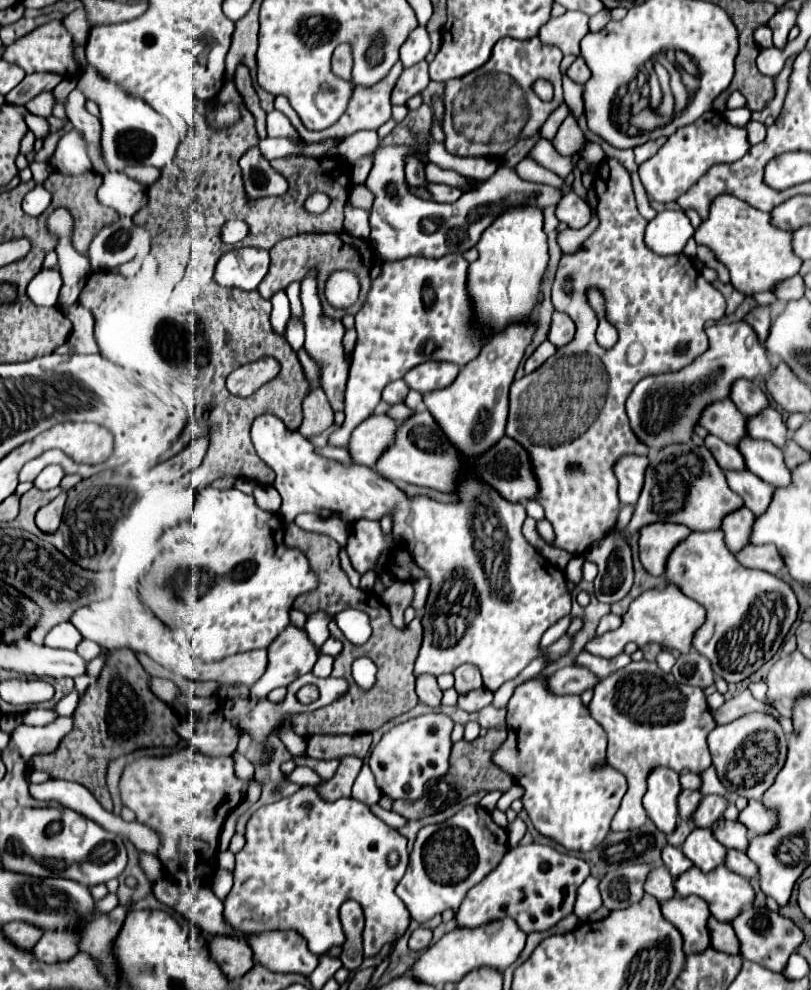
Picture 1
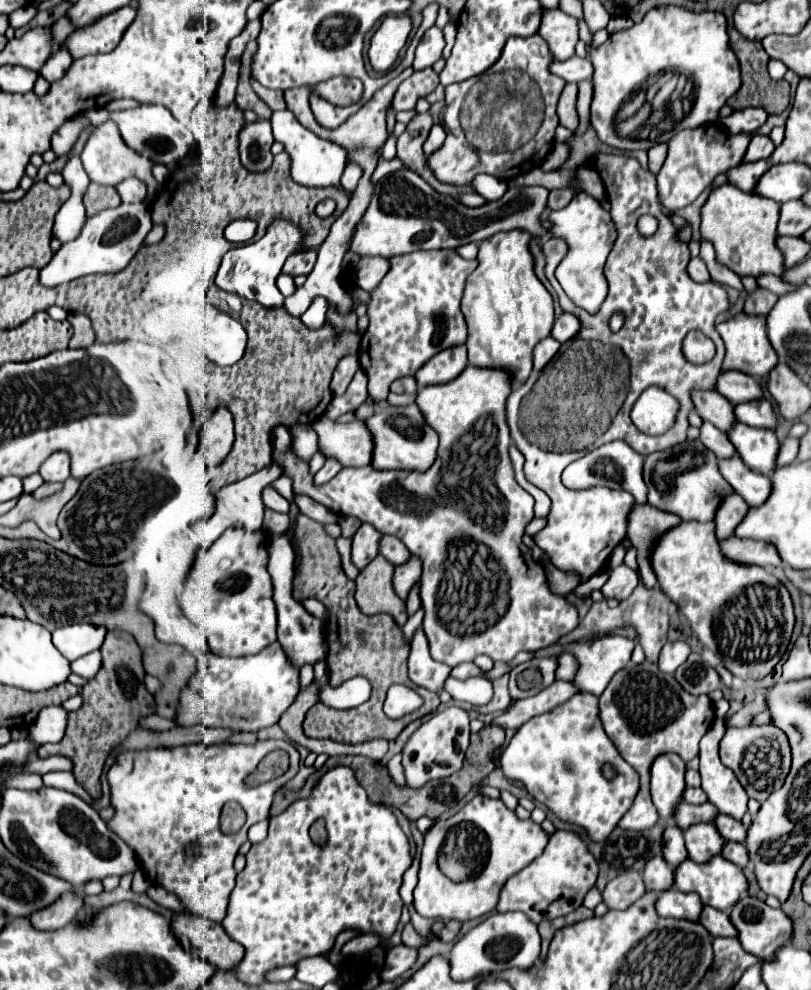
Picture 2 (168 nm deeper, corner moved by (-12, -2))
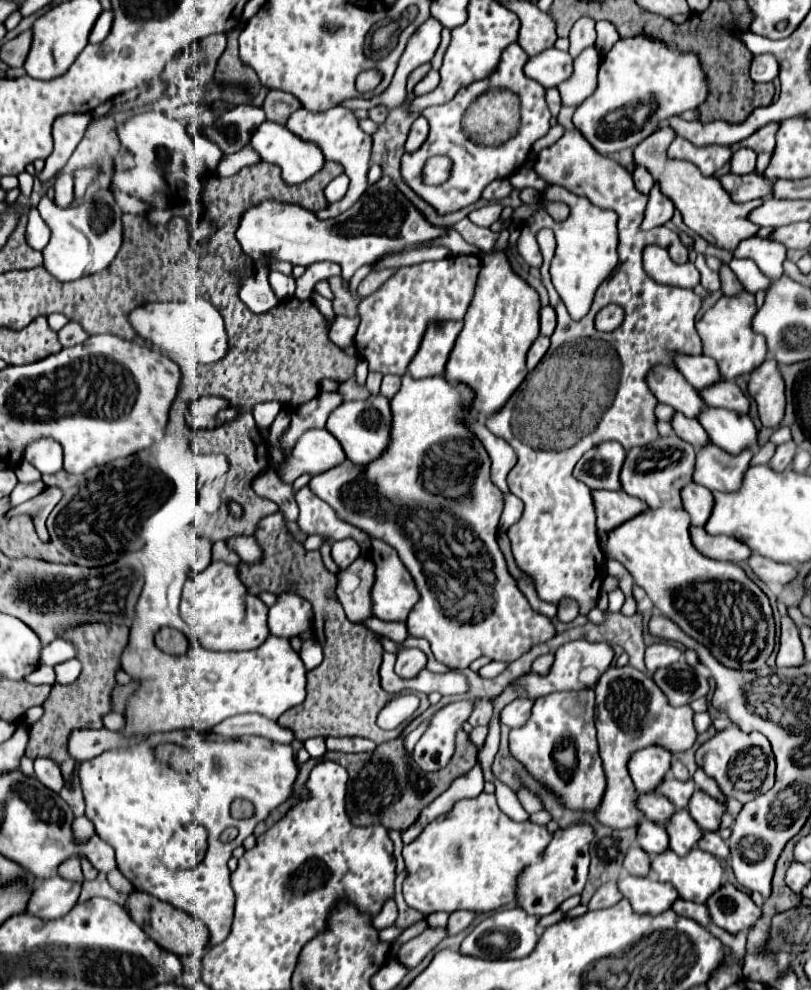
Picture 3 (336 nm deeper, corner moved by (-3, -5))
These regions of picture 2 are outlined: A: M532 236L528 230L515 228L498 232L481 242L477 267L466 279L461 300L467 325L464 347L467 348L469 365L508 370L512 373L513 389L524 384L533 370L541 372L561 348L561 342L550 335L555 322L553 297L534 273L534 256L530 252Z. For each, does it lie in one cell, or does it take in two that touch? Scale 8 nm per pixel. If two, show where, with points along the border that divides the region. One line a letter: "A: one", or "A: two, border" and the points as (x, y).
A: two, border (549, 335), (545, 336), (533, 348), (533, 369)

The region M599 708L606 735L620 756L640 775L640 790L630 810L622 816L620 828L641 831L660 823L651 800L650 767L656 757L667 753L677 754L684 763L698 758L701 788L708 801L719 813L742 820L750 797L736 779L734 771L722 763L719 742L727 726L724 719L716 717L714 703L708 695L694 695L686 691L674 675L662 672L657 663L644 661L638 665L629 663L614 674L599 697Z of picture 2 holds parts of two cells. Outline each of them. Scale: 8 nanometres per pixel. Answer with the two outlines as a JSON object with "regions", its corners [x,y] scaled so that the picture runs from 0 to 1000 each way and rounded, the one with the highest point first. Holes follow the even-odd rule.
{"regions":[[[[776,670],[757,681],[739,704],[740,727],[762,761],[789,783],[789,798],[779,815],[767,824],[763,835],[790,839],[814,831],[803,808],[801,775],[809,765],[831,761],[843,771],[862,765],[862,751],[882,729],[882,713],[873,702],[856,702],[835,689],[829,681],[816,679],[810,670]]],[[[884,725],[879,733],[868,740],[862,751],[862,781],[864,785],[864,796],[875,811],[887,818],[887,821],[895,822],[910,828],[915,828],[915,824],[921,820],[921,811],[924,809],[922,802],[908,787],[905,779],[890,771],[887,761],[887,749],[890,748],[896,733],[893,726]]]]}

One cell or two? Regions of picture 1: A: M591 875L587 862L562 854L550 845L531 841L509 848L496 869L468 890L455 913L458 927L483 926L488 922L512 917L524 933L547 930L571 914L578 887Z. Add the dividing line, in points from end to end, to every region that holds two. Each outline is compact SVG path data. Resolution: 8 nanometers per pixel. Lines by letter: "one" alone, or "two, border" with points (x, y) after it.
A: one

